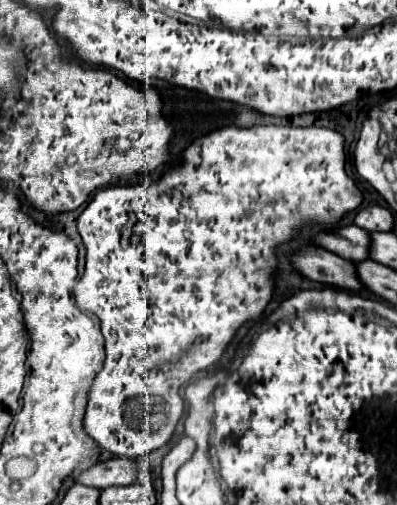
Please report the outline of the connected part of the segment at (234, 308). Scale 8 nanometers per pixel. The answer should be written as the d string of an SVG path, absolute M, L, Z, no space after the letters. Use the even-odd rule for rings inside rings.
M271 124L271 126L251 126L251 128L237 128L227 126L213 130L207 136L195 138L183 152L181 160L171 164L159 178L141 178L135 184L129 186L107 186L101 188L93 200L87 204L87 208L77 218L77 230L83 238L85 250L87 250L87 264L81 280L77 280L71 298L80 308L91 316L97 323L103 336L105 336L105 366L97 374L91 392L89 392L89 404L85 412L85 430L87 434L107 452L115 456L125 458L141 458L151 454L153 450L159 450L161 446L171 442L171 436L175 432L175 426L183 414L183 400L179 396L179 388L197 372L205 370L207 366L215 364L229 342L235 338L235 332L253 318L259 318L269 304L273 290L275 290L275 272L279 266L277 260L277 248L281 244L287 244L295 238L295 232L299 232L305 224L321 224L321 226L333 226L337 224L347 212L353 212L361 206L363 194L355 186L355 182L345 174L345 152L343 152L345 138L326 127L308 126L297 127L289 124Z

